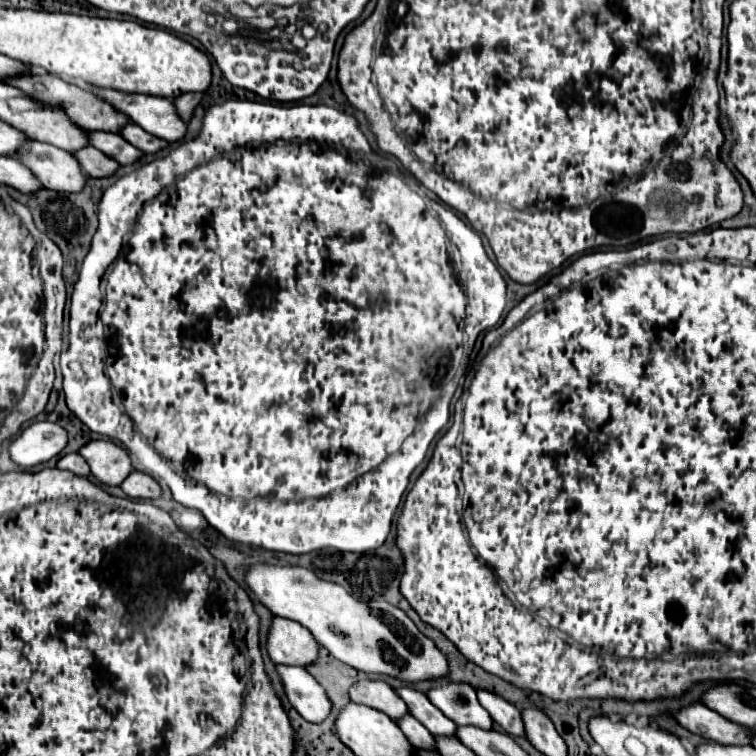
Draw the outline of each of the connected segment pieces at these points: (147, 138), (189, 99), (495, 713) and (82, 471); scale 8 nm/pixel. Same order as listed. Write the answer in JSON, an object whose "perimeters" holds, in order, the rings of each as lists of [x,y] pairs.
{"perimeters":[[[[125,123],[119,133],[121,133],[121,137],[125,141],[129,141],[133,147],[141,149],[143,153],[155,153],[155,151],[159,151],[161,147],[167,145],[167,141],[163,141],[163,139],[159,139],[159,137],[147,133],[147,131],[143,131],[135,123]]],[[[181,93],[179,97],[173,99],[173,105],[177,109],[177,115],[183,119],[183,121],[189,121],[191,115],[193,115],[193,109],[197,107],[197,103],[201,101],[203,93]]],[[[477,689],[479,703],[489,711],[491,719],[497,721],[509,735],[525,735],[521,713],[515,705],[505,701],[503,697],[497,697],[497,693],[489,693],[489,689]]],[[[69,453],[69,455],[63,455],[59,461],[57,461],[57,469],[65,469],[65,471],[71,471],[75,475],[89,475],[89,465],[87,461],[79,455],[79,453]]]]}

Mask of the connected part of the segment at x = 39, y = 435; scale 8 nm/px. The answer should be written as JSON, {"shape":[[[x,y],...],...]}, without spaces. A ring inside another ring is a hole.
{"shape":[[[49,421],[31,423],[27,429],[23,429],[23,433],[17,439],[11,441],[9,457],[19,467],[27,469],[59,455],[65,445],[67,445],[67,433],[57,423]]]}

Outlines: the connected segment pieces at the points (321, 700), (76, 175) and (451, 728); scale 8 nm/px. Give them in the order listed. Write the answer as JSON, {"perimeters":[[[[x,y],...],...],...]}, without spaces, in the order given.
{"perimeters":[[[[275,665],[277,675],[283,683],[285,697],[297,709],[297,713],[311,723],[321,723],[327,719],[331,703],[323,691],[323,687],[307,673],[305,667],[299,665]]],[[[27,139],[17,151],[17,159],[29,167],[47,189],[77,193],[85,185],[85,175],[75,157],[69,157],[67,151],[53,145]]],[[[403,685],[399,689],[395,689],[401,699],[407,703],[407,709],[409,713],[421,721],[433,735],[449,735],[453,737],[455,735],[455,729],[457,725],[453,725],[453,721],[449,721],[429,699],[425,693],[409,687],[409,685]]]]}

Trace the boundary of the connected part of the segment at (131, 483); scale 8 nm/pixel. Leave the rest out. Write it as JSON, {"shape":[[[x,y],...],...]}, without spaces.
{"shape":[[[131,471],[119,487],[131,499],[157,499],[161,495],[159,483],[151,475],[141,471]]]}

